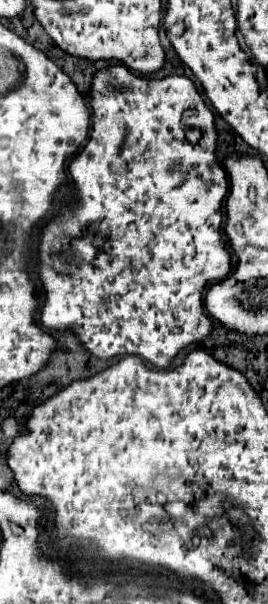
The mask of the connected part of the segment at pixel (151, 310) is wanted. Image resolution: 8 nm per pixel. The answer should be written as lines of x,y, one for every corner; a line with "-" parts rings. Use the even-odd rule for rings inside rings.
111,65
111,67
95,73
93,85
91,85
91,109
93,109
93,127
89,133
89,141
85,143
81,153
75,155
73,161
69,163
71,179
79,191
79,201
73,209
63,209
61,217
48,223
43,228
43,233
42,229
39,231
39,265
34,272
39,275
40,279
43,279
43,287
47,293
47,301
41,309
41,323
47,329
73,329
75,335
83,341
83,345
99,359
139,355
153,367
165,369
171,363
171,359
179,353
179,349
183,349
185,345
195,343
211,333
211,329
213,329
211,319
205,315
205,309
201,307
203,305
203,299
201,299
203,287
211,281
225,279
231,271
231,255
229,255
229,249
225,247
225,235
223,235
223,227
221,227
221,201
227,195
227,179
225,179
225,169
221,167
221,163
217,161
217,155
215,155
217,131
213,125
213,113
205,105
199,89
195,87
195,83
189,77
179,77
179,75
171,75
171,77
163,77
163,79
143,77
143,75
129,71
125,65
-
87,235
91,237
91,245
99,251
91,263
77,265
77,263
69,261
67,257
61,257
63,249
67,247
67,239
83,239
-
151,273
159,273
157,285
155,285

